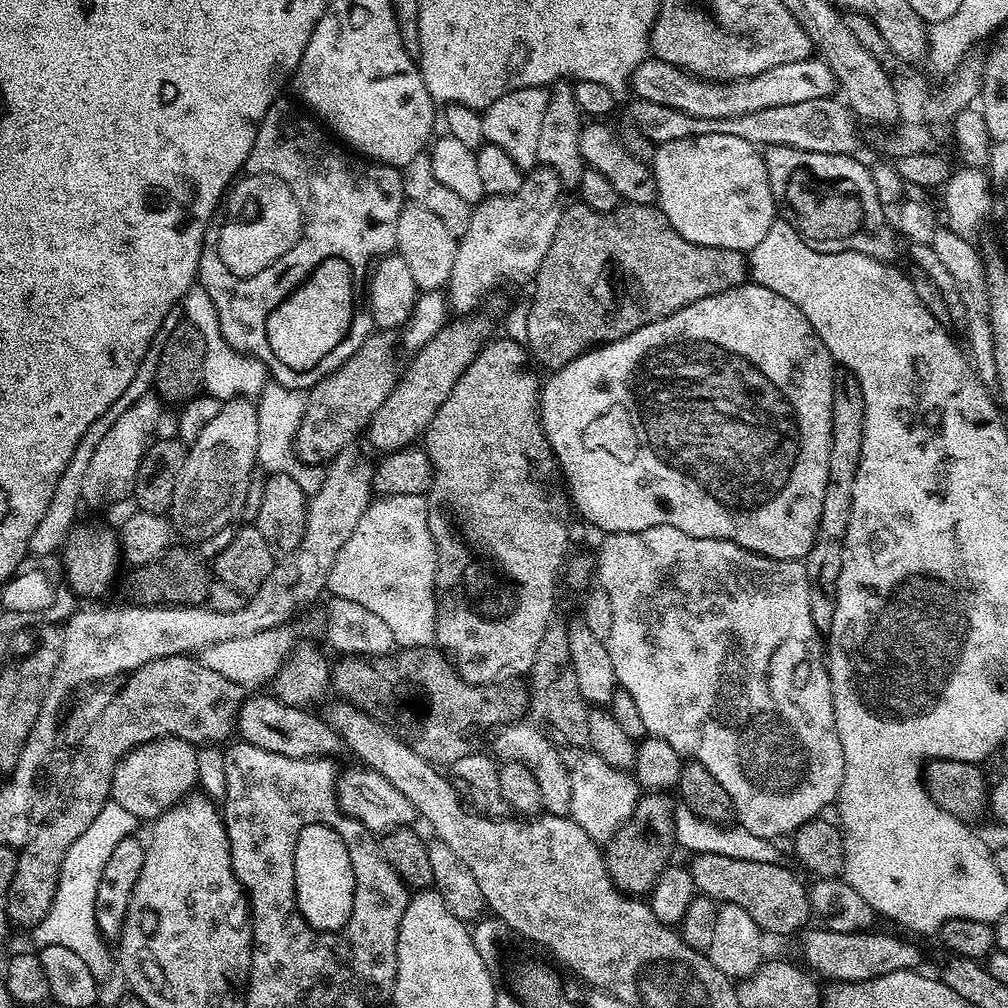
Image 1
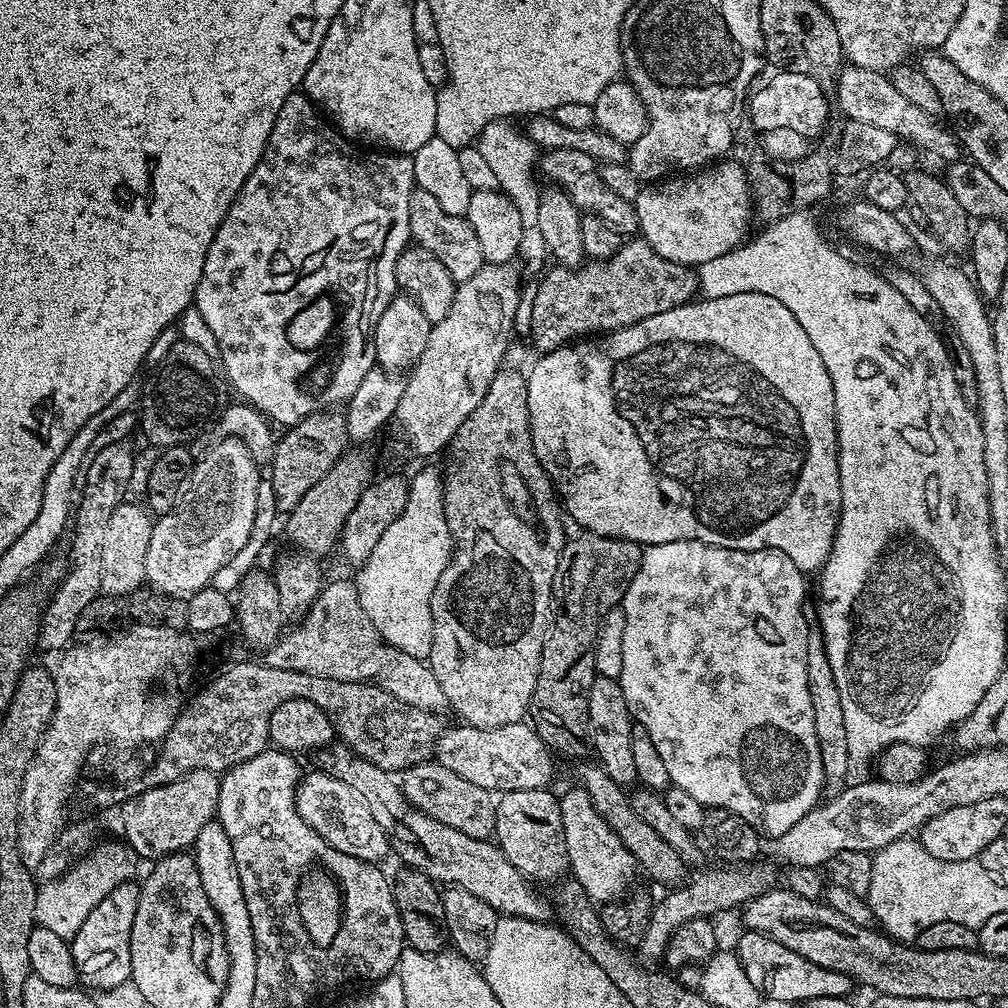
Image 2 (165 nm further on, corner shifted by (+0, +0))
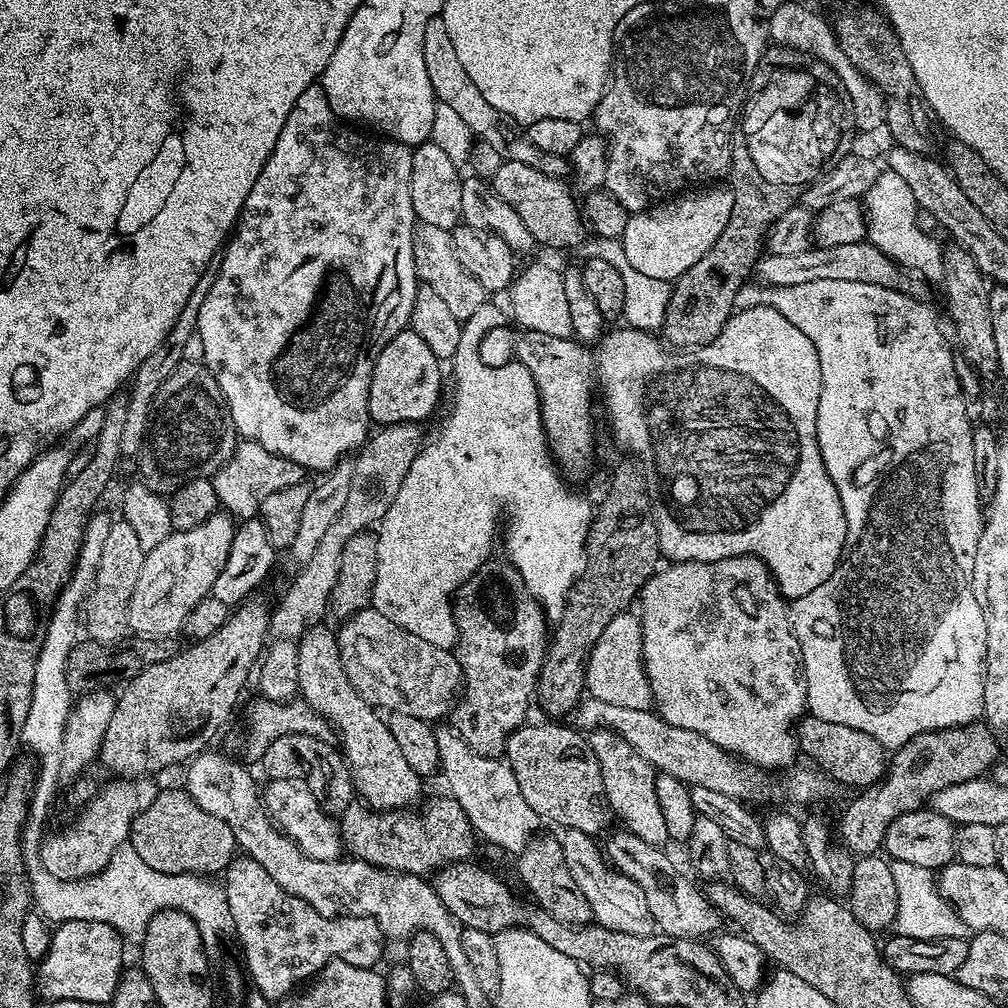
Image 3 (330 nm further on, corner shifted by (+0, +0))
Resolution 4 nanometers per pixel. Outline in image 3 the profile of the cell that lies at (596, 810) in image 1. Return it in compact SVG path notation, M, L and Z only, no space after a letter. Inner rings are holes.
M566 828L563 829L559 841L562 854L566 858L566 866L570 866L574 882L578 882L578 890L582 890L582 894L586 894L586 902L590 902L595 923L625 937L644 936L648 931L653 931L652 915L646 906L646 894L642 894L638 882L630 882L630 878L623 876L608 863L601 845L595 844L597 841L593 837L582 830Z

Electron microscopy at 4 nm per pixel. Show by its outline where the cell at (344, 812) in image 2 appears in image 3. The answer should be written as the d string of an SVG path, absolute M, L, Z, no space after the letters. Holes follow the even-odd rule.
M269 779L267 783L268 785L263 785L262 788L264 809L268 812L268 816L271 820L275 822L276 827L295 842L298 846L298 850L302 854L306 854L310 858L318 858L322 862L341 859L345 847L343 840L340 839L340 825L329 813L325 812L324 807L321 806L319 800L317 800L316 795L303 783L294 780Z

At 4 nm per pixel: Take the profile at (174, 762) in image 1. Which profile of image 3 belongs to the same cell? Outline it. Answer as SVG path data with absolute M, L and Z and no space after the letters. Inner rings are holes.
M168 788L165 792L164 789L157 791L154 802L150 802L150 806L146 806L146 810L142 810L138 818L134 818L130 833L132 848L138 850L138 855L142 857L142 862L146 862L146 866L154 870L162 870L162 874L223 873L238 852L234 834L230 834L230 826L226 826L222 818L214 818L214 814L202 810L202 806L198 806L198 802L194 802L194 798L190 798L187 791L177 788Z

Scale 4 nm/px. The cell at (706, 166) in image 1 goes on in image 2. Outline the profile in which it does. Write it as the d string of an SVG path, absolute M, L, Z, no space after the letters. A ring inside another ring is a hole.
M716 162L703 170L676 174L641 187L634 202L639 235L662 258L699 266L702 262L710 262L710 258L722 258L722 254L733 252L745 243L748 227L754 223L748 175L738 163L724 163L728 162Z

